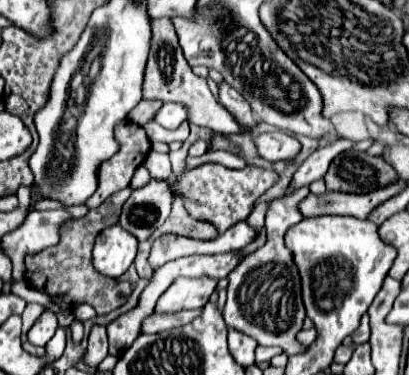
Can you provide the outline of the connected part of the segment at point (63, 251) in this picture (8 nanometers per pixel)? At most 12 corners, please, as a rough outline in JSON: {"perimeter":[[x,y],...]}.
{"perimeter":[[129,187],[83,219],[55,247],[25,259],[27,285],[61,307],[97,315],[125,305],[127,281],[91,265],[99,231],[119,221]]}

